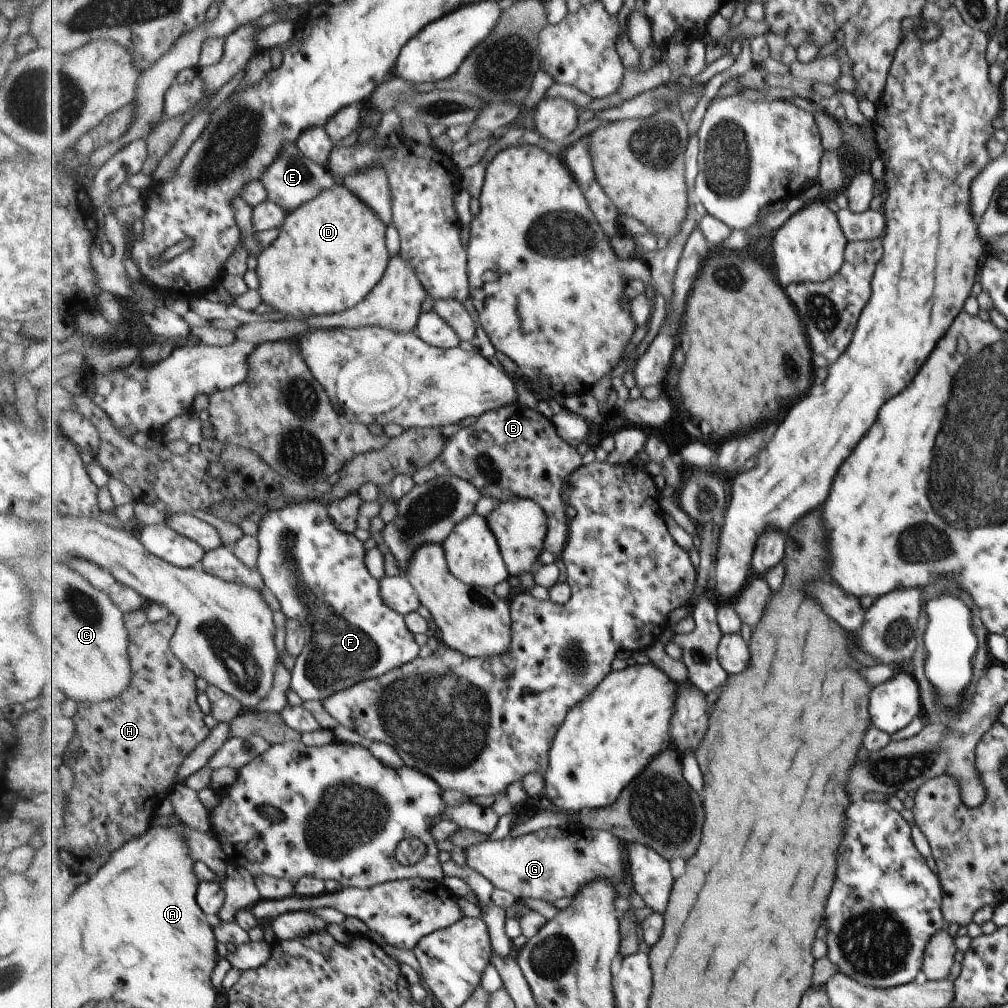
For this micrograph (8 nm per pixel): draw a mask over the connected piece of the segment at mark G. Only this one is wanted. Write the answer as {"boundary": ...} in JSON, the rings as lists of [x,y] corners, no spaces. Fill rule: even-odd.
{"boundary":[[[573,826],[565,829],[546,828],[534,833],[513,838],[513,836],[500,837],[496,842],[491,840],[471,846],[466,852],[466,864],[482,876],[485,876],[494,887],[510,891],[518,899],[533,898],[545,901],[557,900],[564,896],[576,896],[590,881],[598,877],[616,882],[623,880],[623,858],[621,858],[621,841],[612,832],[600,829],[590,829],[586,826]]]}

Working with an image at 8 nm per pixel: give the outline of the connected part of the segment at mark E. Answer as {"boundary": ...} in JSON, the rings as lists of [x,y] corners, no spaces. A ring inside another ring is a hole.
{"boundary":[[[292,143],[287,144],[281,150],[276,162],[269,166],[267,172],[261,176],[260,181],[263,182],[263,186],[267,189],[268,200],[276,202],[290,213],[318,198],[325,189],[337,187],[337,180],[333,176],[327,166],[323,167],[313,163],[303,155],[297,144]]]}

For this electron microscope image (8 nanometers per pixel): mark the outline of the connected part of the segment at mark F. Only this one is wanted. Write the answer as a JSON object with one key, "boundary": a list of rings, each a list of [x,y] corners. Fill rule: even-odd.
{"boundary":[[[309,500],[304,502],[283,502],[278,507],[269,507],[263,512],[261,524],[257,532],[260,543],[260,556],[258,557],[259,571],[264,575],[265,585],[276,597],[281,605],[281,611],[288,617],[294,618],[306,627],[307,643],[304,652],[296,658],[294,669],[291,671],[292,682],[290,689],[302,697],[303,701],[321,701],[334,696],[337,692],[353,687],[358,683],[384,676],[391,670],[398,669],[401,666],[408,665],[409,662],[419,657],[419,644],[415,640],[414,633],[409,630],[405,617],[398,614],[392,607],[381,599],[380,580],[374,578],[365,563],[367,551],[363,542],[352,533],[345,533],[336,524],[332,522],[331,515],[328,514],[327,504],[323,501]]]}

